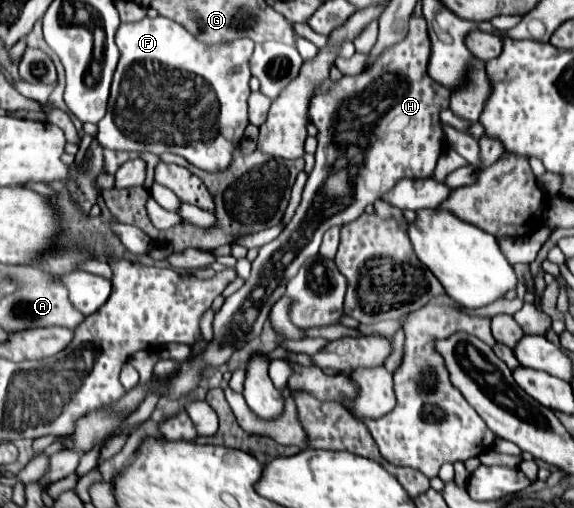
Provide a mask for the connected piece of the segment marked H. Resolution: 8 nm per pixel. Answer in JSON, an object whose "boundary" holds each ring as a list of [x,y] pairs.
{"boundary":[[[411,17],[409,33],[405,39],[391,45],[389,51],[377,57],[359,75],[345,75],[337,81],[327,77],[319,83],[309,101],[309,119],[319,129],[317,153],[315,167],[309,173],[307,185],[303,189],[303,199],[283,233],[259,249],[249,281],[225,299],[213,321],[213,341],[207,345],[203,355],[197,357],[197,361],[187,361],[167,385],[149,381],[147,387],[135,387],[127,391],[111,411],[89,413],[87,417],[79,419],[71,441],[65,443],[67,449],[85,453],[103,441],[109,431],[121,423],[119,413],[133,413],[151,387],[157,387],[157,391],[169,399],[187,395],[197,385],[197,377],[207,365],[213,367],[225,363],[235,349],[243,347],[261,333],[273,303],[283,297],[287,281],[299,271],[307,257],[317,255],[323,233],[329,227],[341,227],[357,219],[369,203],[375,203],[387,189],[395,185],[395,181],[403,177],[431,177],[437,157],[445,147],[445,133],[441,129],[439,111],[449,107],[449,91],[427,75],[427,61],[429,37],[425,19]]]}

